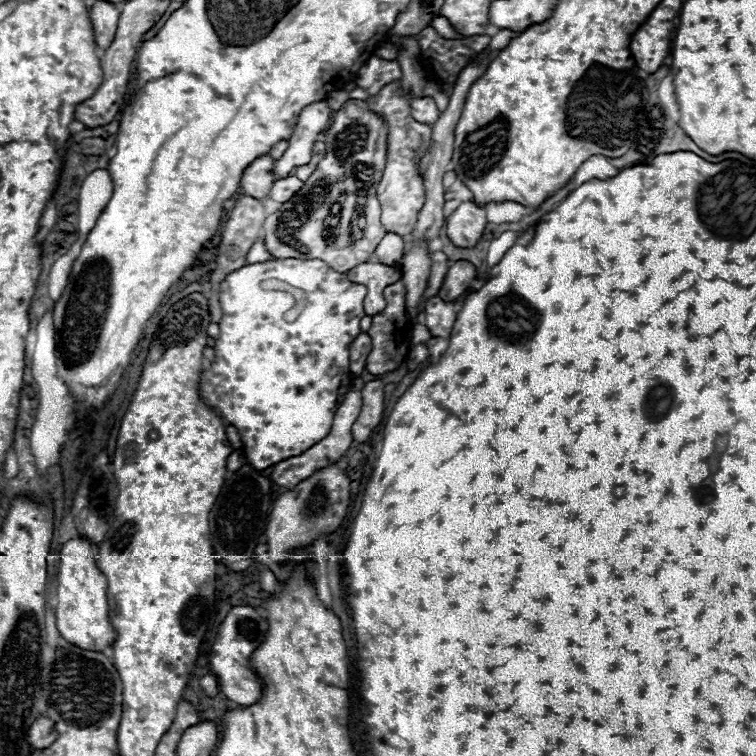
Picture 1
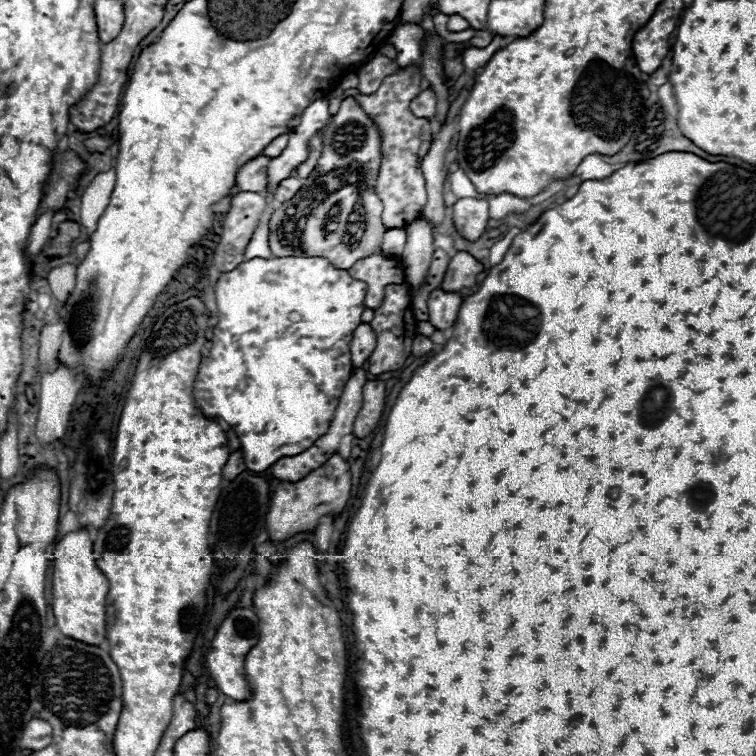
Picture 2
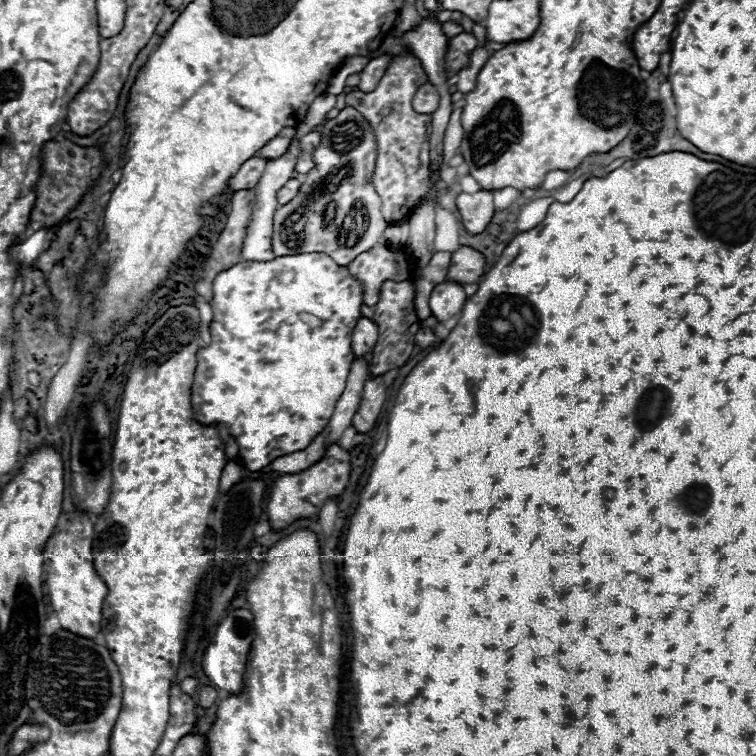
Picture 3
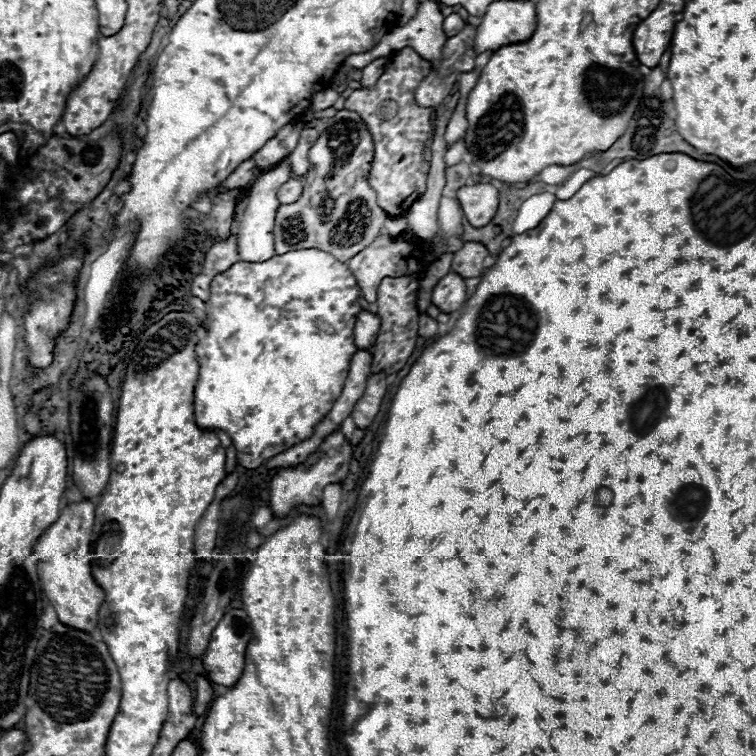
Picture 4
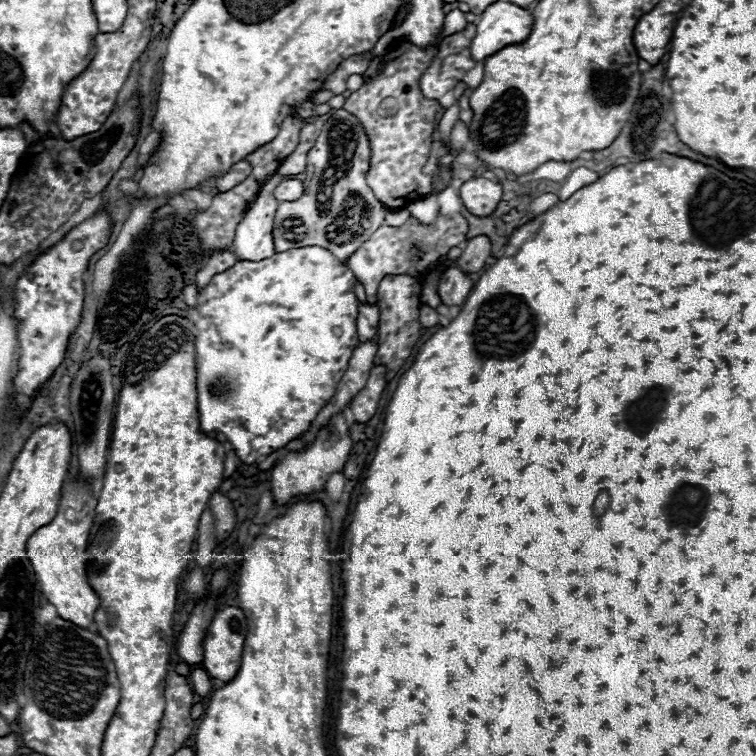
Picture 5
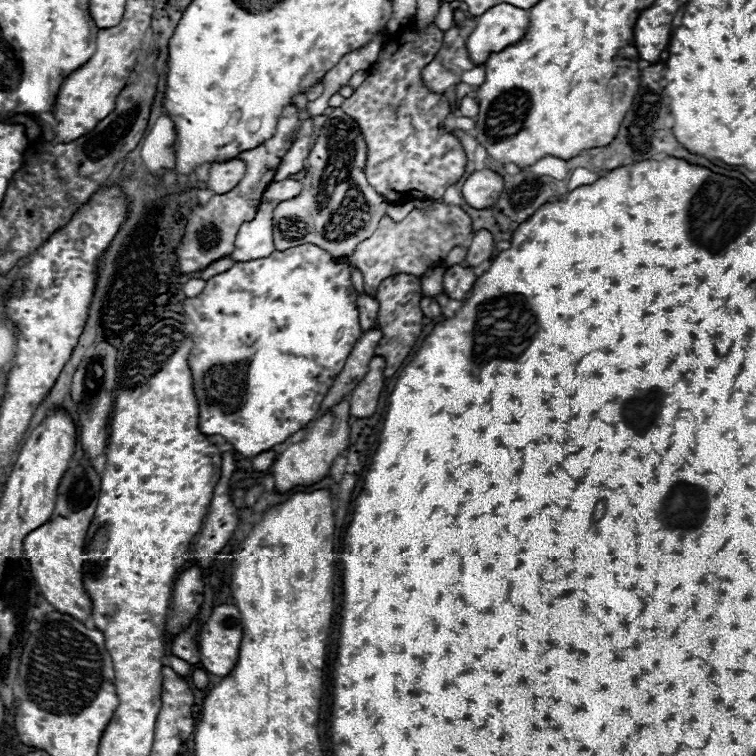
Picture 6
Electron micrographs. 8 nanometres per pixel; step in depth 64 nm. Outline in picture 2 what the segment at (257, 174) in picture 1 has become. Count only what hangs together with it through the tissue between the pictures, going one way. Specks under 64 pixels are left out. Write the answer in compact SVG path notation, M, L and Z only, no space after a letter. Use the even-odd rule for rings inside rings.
M258 156L244 164L244 168L236 176L236 188L242 192L264 192L268 186L268 156Z

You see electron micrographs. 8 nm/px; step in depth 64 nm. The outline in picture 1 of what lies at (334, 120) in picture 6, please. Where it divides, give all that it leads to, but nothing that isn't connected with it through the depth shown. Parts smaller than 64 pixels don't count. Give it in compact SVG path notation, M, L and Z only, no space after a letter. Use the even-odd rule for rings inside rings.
M348 102L334 114L334 120L328 128L326 136L326 154L320 160L316 172L304 182L304 188L292 196L292 200L284 202L278 212L266 218L262 228L262 238L266 250L272 258L298 258L298 260L324 260L336 272L348 272L356 264L368 262L386 234L380 224L380 202L376 198L378 182L382 180L386 166L386 150L388 150L388 124L374 114L366 102ZM362 178L370 178L370 182L362 182Z

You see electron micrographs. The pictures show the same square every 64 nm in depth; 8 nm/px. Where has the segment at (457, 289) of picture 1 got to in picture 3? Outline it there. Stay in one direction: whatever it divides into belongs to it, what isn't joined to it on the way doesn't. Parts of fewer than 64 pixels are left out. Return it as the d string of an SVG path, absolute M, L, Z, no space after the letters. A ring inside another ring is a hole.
M462 246L460 250L456 250L452 254L446 280L462 284L462 286L474 284L484 274L484 268L486 268L484 256L472 248L468 248L468 246Z

